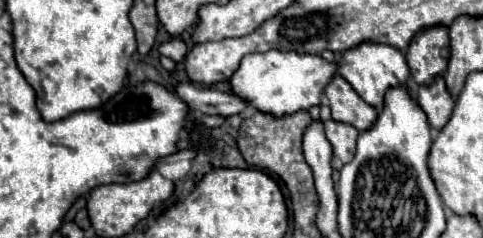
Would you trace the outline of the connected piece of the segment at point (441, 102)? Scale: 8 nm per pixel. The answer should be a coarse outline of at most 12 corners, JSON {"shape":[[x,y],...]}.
{"shape":[[443,77],[419,87],[417,103],[429,125],[441,131],[447,125],[453,97]]}

